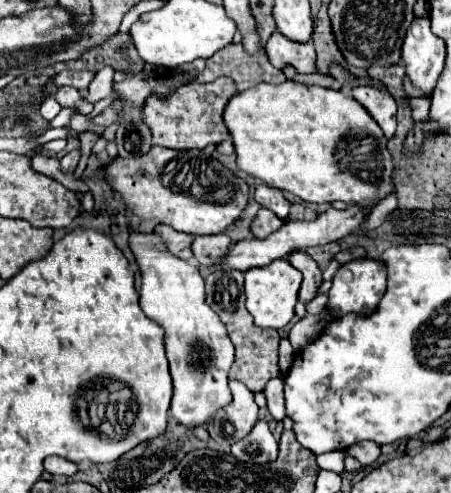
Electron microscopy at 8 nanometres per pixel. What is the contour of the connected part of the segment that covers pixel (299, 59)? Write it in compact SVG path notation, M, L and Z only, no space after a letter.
M276 32L266 44L266 54L270 64L278 70L292 66L300 74L316 72L316 52L312 42L306 42L306 44L288 42L288 38Z

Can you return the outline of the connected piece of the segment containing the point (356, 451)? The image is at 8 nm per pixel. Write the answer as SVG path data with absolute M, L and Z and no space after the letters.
M358 442L356 446L350 446L346 454L354 456L362 466L368 466L380 456L380 446L376 442Z

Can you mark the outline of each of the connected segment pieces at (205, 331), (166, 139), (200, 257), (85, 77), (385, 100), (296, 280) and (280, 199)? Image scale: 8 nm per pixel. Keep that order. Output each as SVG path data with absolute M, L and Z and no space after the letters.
M132 226L128 232L130 232L130 250L136 258L136 264L140 268L140 276L142 276L140 306L150 320L154 320L156 324L160 324L164 328L166 358L170 364L170 374L172 374L172 384L174 384L174 396L172 396L170 412L180 424L184 424L188 428L200 426L200 424L208 422L208 418L220 406L226 406L232 400L232 394L228 388L228 370L234 362L234 346L232 346L218 314L206 304L204 278L200 276L198 268L176 258L174 254L170 254L164 240L158 234L154 234L154 232L142 234Z
M218 78L210 84L196 84L190 82L186 86L180 86L168 102L160 102L158 98L148 96L146 108L142 112L144 124L150 128L152 144L174 148L174 150L192 150L192 148L206 148L208 144L218 144L226 140L228 128L224 124L224 108L230 102L232 94L236 94L236 86L230 78Z
M226 234L206 236L206 238L196 236L192 244L192 252L194 252L194 258L200 262L200 266L218 268L230 250L230 244L232 240Z
M62 70L62 72L54 74L54 76L50 78L50 82L52 82L56 88L60 88L60 86L74 86L74 88L82 90L82 88L88 88L88 84L92 82L94 76L96 76L96 74L90 72L90 70Z
M364 84L364 86L354 86L352 96L378 122L384 136L392 138L396 132L396 100L390 96L390 92Z
M276 260L270 266L250 268L246 274L246 308L254 316L254 324L260 328L284 328L294 318L294 306L298 302L298 290L302 282L302 274L288 262Z
M258 184L256 192L254 192L254 198L264 208L272 210L278 218L282 218L282 220L288 218L288 214L290 214L290 202L284 198L284 194L280 190L270 188L266 184Z

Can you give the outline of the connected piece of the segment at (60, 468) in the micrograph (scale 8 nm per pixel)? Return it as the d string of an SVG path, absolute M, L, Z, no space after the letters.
M48 456L48 458L44 460L44 468L46 468L50 474L54 474L54 476L74 476L74 474L80 470L78 464L70 462L70 460L62 458L62 456Z

